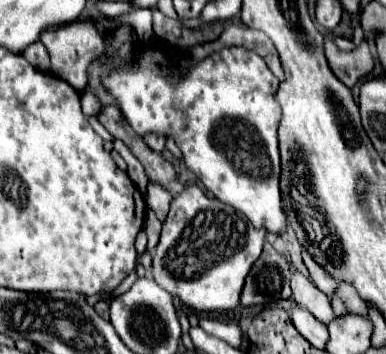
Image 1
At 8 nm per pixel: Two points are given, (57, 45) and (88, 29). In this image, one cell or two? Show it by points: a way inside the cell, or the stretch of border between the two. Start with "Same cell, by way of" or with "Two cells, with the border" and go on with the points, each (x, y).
Same cell, by way of (71, 35)

